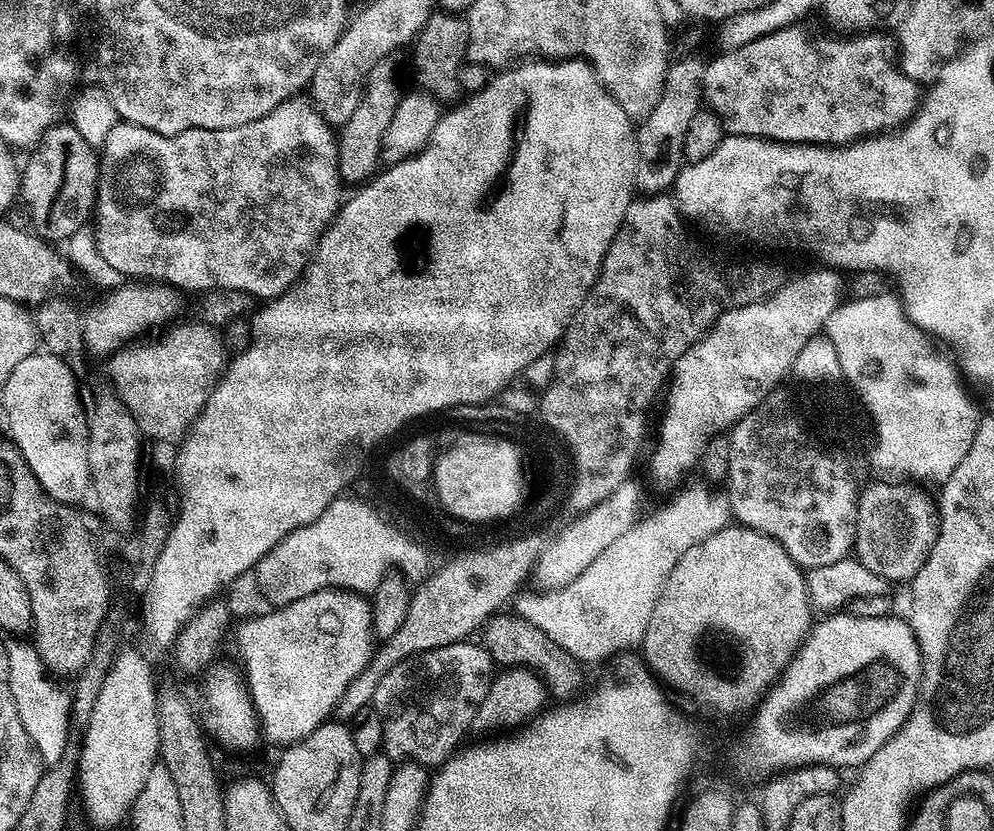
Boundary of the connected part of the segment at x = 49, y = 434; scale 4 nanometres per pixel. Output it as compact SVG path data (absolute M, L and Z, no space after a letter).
M33 354L22 358L22 363L14 370L6 382L6 394L2 397L4 412L8 415L8 432L11 443L19 450L28 471L34 474L44 493L58 504L76 506L84 495L89 495L92 487L90 462L88 461L88 427L86 414L80 401L80 388L76 376L61 357L51 354Z

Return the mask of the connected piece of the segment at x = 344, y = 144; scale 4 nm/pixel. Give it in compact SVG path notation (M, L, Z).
M391 59L380 60L378 66L374 66L374 70L368 75L368 86L358 102L358 110L354 110L354 114L350 114L348 121L339 129L336 141L338 170L345 185L363 186L377 175L381 167L383 138L390 127L390 122L393 121L394 112L398 109L402 95L400 80L396 77L396 68L392 63Z

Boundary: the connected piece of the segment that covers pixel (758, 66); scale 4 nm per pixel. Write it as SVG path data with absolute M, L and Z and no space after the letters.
M797 22L782 30L774 30L774 34L766 34L762 38L754 38L754 42L746 42L746 46L738 46L733 52L721 51L707 63L704 79L704 99L707 107L716 113L724 123L724 131L730 136L753 136L758 140L775 141L780 145L819 145L849 146L875 137L877 134L888 134L908 124L922 104L922 88L917 81L911 80L898 63L898 48L893 37L881 34L876 30L864 30L859 34L838 34L842 36L823 36L820 32L811 32L807 23Z

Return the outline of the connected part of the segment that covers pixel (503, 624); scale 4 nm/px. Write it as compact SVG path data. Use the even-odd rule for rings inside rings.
M497 614L488 621L482 632L482 643L492 656L493 665L501 669L520 668L527 669L542 678L545 689L557 696L560 702L568 702L571 697L584 684L584 672L579 660L576 660L569 652L562 650L558 642L546 638L542 630L538 630L533 624L517 618L515 615Z

